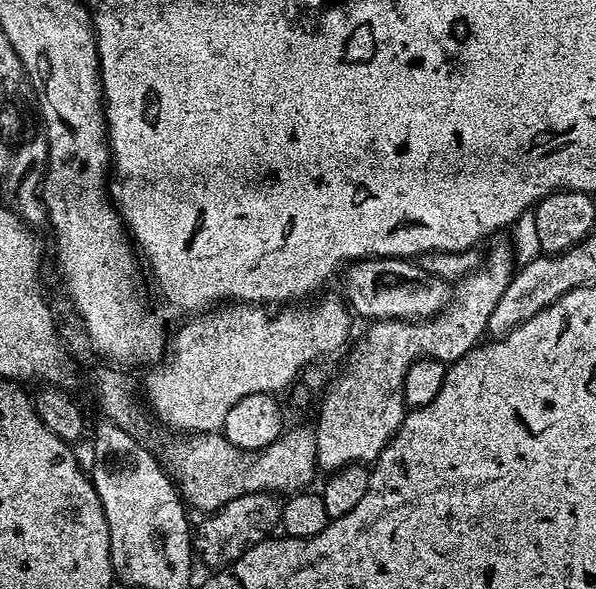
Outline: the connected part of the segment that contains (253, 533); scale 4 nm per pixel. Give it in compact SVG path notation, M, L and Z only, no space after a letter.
M246 493L229 503L225 503L214 513L208 513L202 518L203 522L197 525L193 533L193 549L199 557L208 565L208 570L214 571L223 568L225 565L236 561L249 547L268 540L280 528L283 519L283 507L280 498L273 493Z

